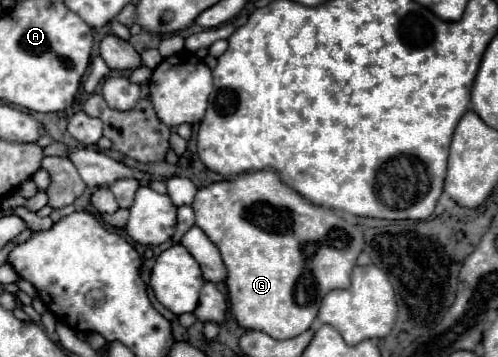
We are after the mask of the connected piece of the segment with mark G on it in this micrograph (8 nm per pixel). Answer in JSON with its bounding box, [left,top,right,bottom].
[194,171,364,339]

